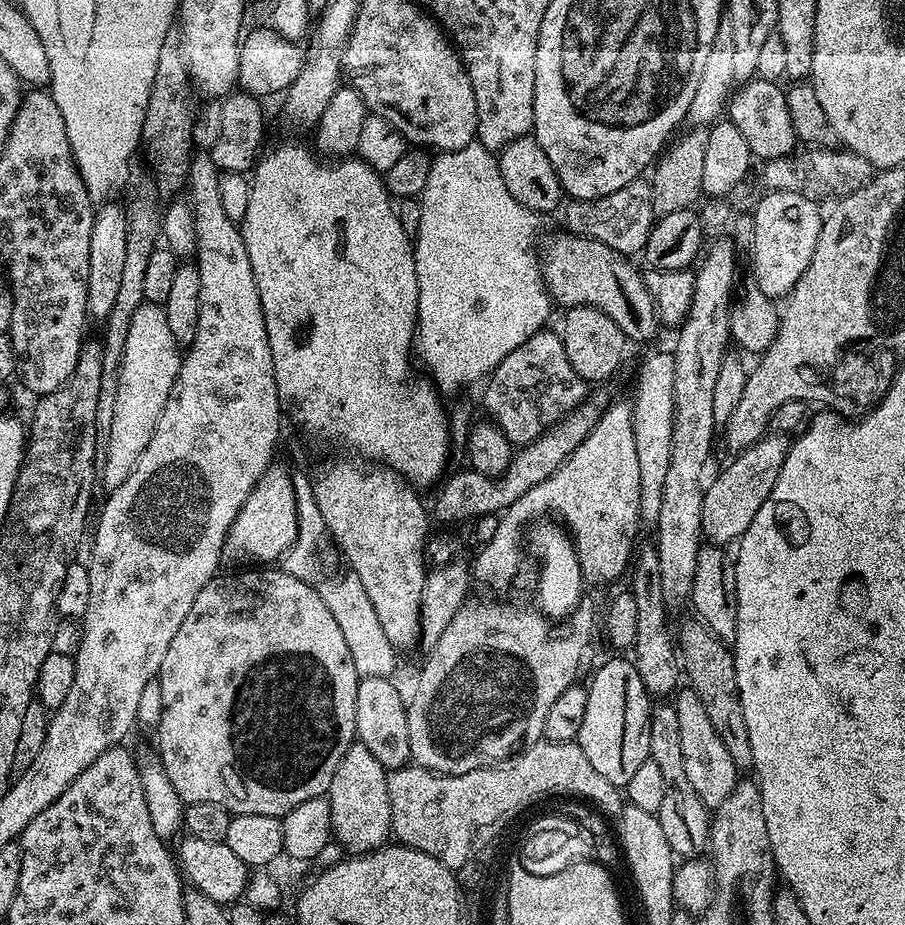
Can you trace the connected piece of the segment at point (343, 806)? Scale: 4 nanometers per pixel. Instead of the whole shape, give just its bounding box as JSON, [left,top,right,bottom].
[326,742,392,854]

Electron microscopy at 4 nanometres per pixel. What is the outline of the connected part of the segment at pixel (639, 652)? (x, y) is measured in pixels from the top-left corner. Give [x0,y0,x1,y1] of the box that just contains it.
[630,544,680,698]

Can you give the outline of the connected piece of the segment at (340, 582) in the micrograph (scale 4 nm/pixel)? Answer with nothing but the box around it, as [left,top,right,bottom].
[316,569,396,679]

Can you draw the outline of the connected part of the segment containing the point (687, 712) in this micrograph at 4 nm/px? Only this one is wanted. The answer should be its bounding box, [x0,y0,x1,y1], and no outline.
[674,686,737,810]

